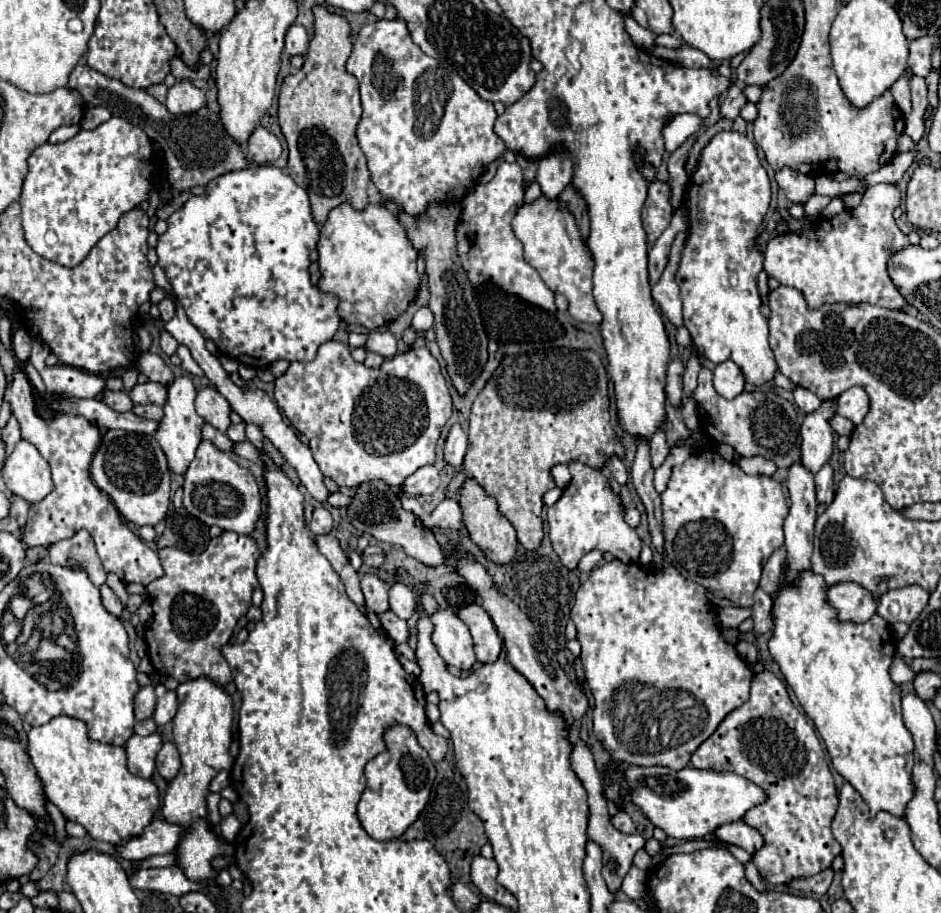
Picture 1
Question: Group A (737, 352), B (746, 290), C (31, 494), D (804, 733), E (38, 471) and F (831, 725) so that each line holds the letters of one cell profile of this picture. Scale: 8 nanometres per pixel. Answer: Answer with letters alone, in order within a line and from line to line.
A B
C E
D
F

